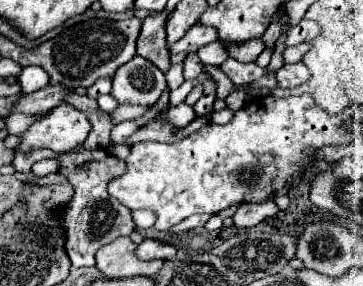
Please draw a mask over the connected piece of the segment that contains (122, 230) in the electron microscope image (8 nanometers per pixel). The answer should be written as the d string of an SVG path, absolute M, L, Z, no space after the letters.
M75 150L59 156L59 174L63 174L75 188L69 204L61 208L59 220L65 232L65 252L73 268L95 266L95 252L113 242L119 236L129 236L135 230L131 220L131 210L113 200L107 194L107 182L125 172L125 162L111 156L107 150Z

